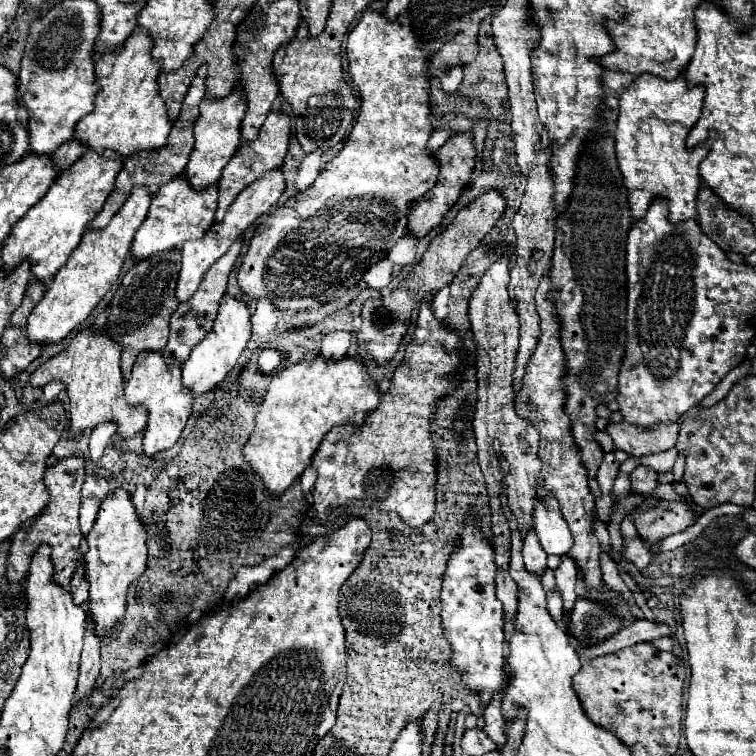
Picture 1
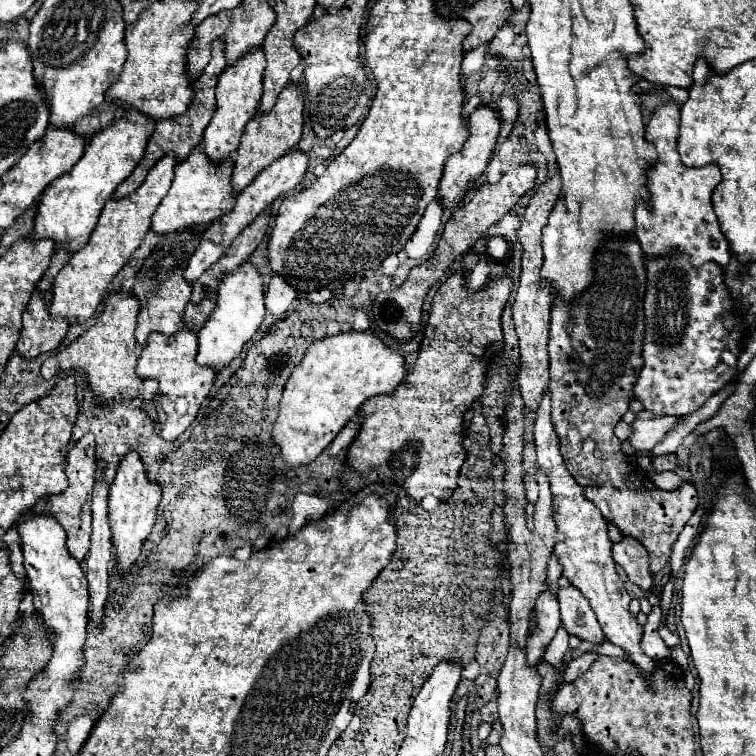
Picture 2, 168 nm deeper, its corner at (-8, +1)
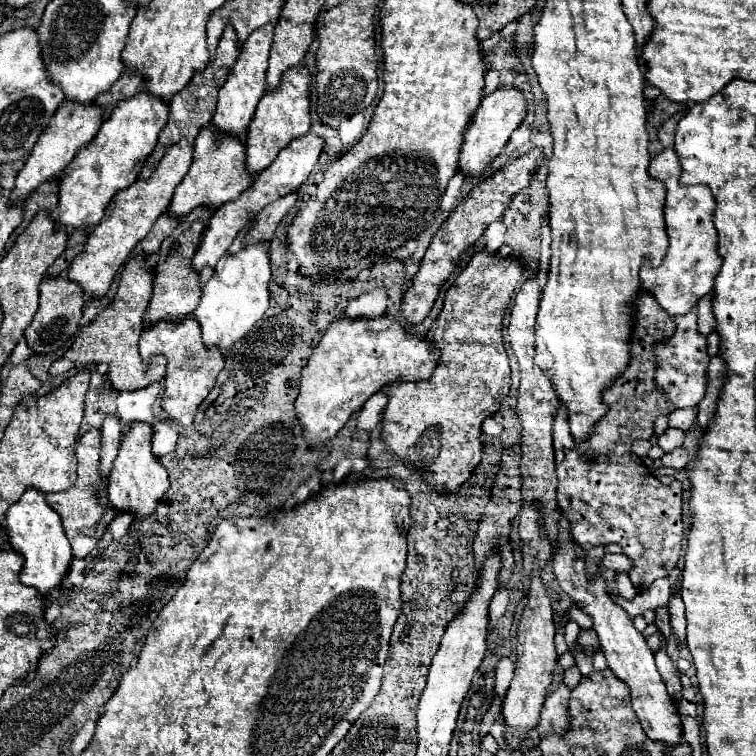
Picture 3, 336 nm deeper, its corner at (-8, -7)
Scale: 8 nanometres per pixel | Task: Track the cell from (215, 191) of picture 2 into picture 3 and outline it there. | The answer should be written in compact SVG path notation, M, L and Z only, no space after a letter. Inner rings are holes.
M210 122L200 130L200 134L194 142L192 166L174 192L170 212L174 216L186 216L188 212L192 212L198 206L218 208L224 202L236 200L252 182L254 182L254 176L246 170L244 142L238 136L230 136L230 134L216 130L216 126Z

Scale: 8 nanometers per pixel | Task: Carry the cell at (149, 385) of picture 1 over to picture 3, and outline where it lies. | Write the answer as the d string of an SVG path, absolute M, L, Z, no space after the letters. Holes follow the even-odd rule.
M184 316L176 320L158 320L152 326L144 326L140 334L140 354L144 360L150 360L156 354L164 354L168 358L168 368L164 376L164 396L162 396L162 408L168 412L170 420L190 426L194 422L194 414L202 400L208 396L208 392L216 384L216 376L224 368L224 356L220 348L204 346L200 324L194 316Z

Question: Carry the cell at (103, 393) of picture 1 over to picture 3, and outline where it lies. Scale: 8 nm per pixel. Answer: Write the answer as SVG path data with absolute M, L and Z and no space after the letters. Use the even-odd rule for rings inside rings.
M132 256L120 274L120 286L112 302L88 326L84 326L78 332L68 352L50 366L50 374L64 372L70 368L70 364L74 364L76 368L84 368L86 364L106 362L108 364L106 376L118 392L146 388L148 384L162 380L166 372L166 358L160 356L160 358L150 358L148 362L144 362L138 352L138 338L142 334L146 308L152 298L152 286L154 286L152 276L154 276L154 270L146 266L146 256Z

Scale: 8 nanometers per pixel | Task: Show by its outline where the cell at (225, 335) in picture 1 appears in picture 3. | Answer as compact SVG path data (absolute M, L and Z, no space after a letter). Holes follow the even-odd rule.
M250 244L234 254L222 254L214 268L214 276L204 284L200 304L194 312L202 326L202 340L206 346L218 346L228 350L232 344L242 340L252 326L268 310L268 282L270 282L270 244Z

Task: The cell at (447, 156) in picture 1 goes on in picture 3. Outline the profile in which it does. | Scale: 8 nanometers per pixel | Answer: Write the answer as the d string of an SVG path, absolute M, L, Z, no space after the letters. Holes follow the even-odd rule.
M500 86L492 94L484 96L472 118L472 124L464 134L464 146L460 152L460 170L466 176L480 176L486 170L486 166L502 152L504 144L510 140L510 134L522 124L524 116L526 116L526 100L520 90Z

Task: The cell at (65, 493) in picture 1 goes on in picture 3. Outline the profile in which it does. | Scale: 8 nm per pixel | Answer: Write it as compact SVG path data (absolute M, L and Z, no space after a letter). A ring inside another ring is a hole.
M92 428L78 440L78 444L76 444L76 458L78 458L78 480L76 480L76 484L64 492L46 494L46 502L62 518L66 538L72 546L72 554L76 558L88 556L88 552L98 544L98 540L106 532L108 524L116 516L116 510L108 504L108 498L104 494L104 490L106 490L104 482L106 480L102 480L104 476L100 476L102 474L100 472L100 436L102 436L102 432L98 428Z

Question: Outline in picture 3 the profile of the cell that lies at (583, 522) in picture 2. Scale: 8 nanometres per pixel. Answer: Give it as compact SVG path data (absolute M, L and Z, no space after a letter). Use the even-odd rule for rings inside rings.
M564 518L560 520L560 542L554 552L554 574L560 588L566 594L570 594L578 604L582 604L582 610L594 620L594 630L600 638L604 656L608 660L608 668L614 672L618 680L628 684L632 708L646 736L650 740L664 742L668 748L678 746L682 742L682 716L678 714L678 708L674 700L668 696L666 686L656 670L654 654L648 648L644 636L634 628L632 618L612 602L610 590L606 588L602 576L596 574L594 580L588 582L586 566L584 566L584 550L580 546L572 546L572 540L568 540L568 522L564 522Z

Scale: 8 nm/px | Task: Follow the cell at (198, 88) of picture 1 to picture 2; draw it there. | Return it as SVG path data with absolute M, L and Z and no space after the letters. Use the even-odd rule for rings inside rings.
M218 38L218 40L212 42L212 58L210 58L208 66L200 74L200 78L194 82L194 102L192 102L192 106L188 108L184 118L178 118L176 122L156 122L156 130L148 140L148 148L146 148L144 158L160 160L164 154L172 152L172 154L176 154L176 160L182 162L202 142L204 128L208 126L208 122L210 122L210 118L214 114L214 106L216 106L214 86L216 86L218 74L222 72L222 66L226 66L226 62L224 62L224 40Z

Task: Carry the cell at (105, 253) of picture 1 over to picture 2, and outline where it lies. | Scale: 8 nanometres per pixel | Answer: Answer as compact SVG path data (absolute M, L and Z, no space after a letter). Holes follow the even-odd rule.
M166 154L148 172L146 180L134 194L124 196L122 200L112 198L106 202L88 244L70 258L70 262L60 270L60 274L54 280L52 302L50 302L52 318L64 318L68 322L74 322L74 320L84 322L94 316L110 282L122 270L122 266L130 260L130 256L142 244L146 232L150 230L150 218L156 212L158 202L166 196L166 192L172 184L174 166L176 166L174 154Z

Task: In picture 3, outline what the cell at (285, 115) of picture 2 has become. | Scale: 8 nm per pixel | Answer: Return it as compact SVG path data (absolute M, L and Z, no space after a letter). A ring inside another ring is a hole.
M296 66L286 70L280 78L280 84L260 98L246 134L248 172L258 174L258 170L264 170L286 144L310 130L310 84L310 70L306 66Z

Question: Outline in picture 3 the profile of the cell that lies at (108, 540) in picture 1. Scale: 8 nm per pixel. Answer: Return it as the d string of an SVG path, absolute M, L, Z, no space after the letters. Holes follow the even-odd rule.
M132 422L128 432L124 434L118 456L110 470L110 486L108 486L108 498L110 504L116 506L118 512L128 510L136 516L146 516L150 510L156 508L158 500L162 500L164 492L168 490L168 470L160 460L152 454L152 424L148 422Z

